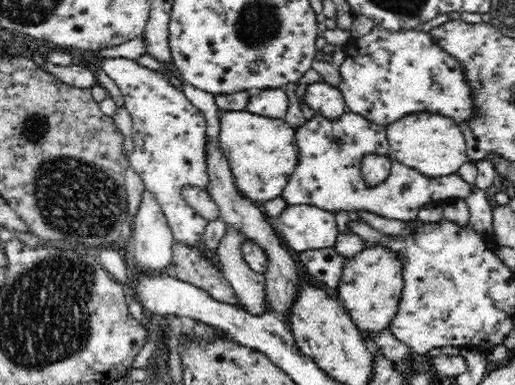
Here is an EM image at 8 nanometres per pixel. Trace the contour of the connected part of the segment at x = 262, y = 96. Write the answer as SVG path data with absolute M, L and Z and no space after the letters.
M284 89L251 91L246 109L264 117L285 120L290 103Z

